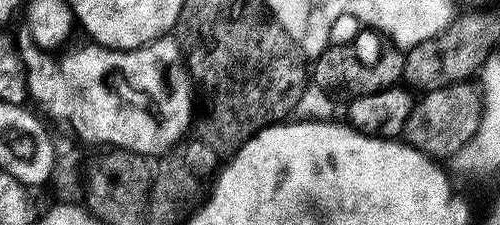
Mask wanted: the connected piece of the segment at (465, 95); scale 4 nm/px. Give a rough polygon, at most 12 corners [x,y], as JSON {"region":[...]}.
{"region":[[468,83],[424,93],[403,140],[426,157],[455,158],[480,122]]}

